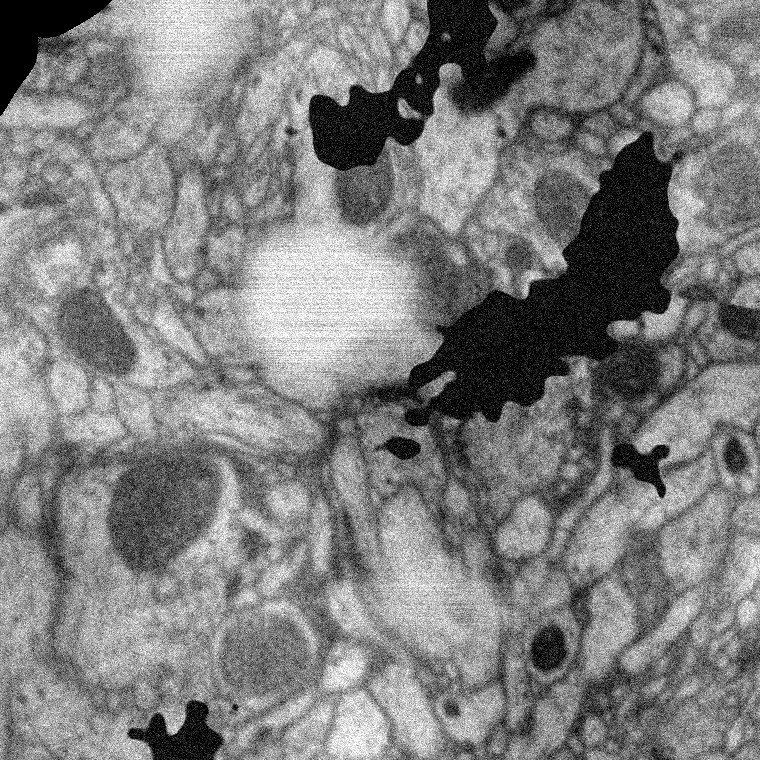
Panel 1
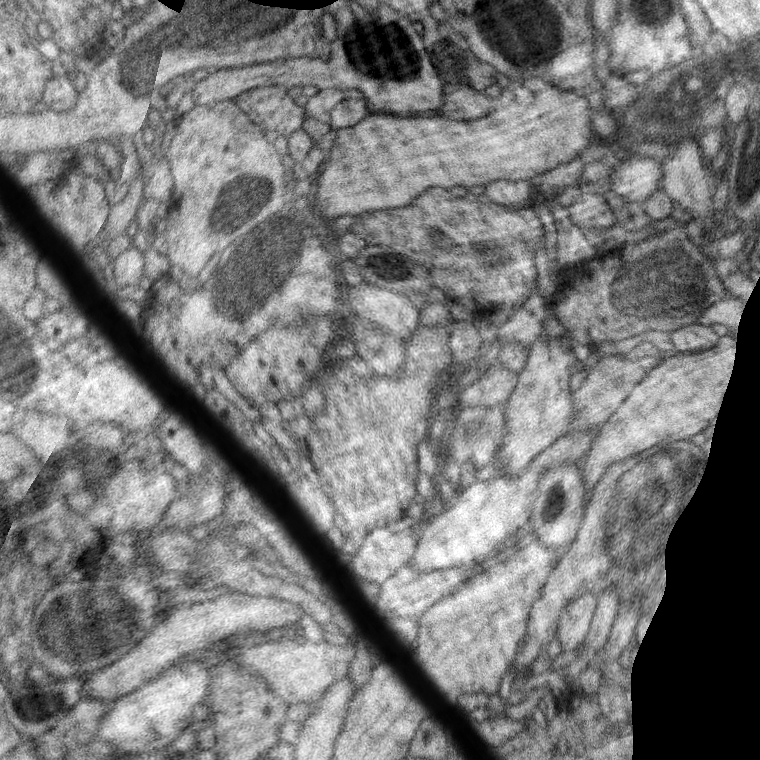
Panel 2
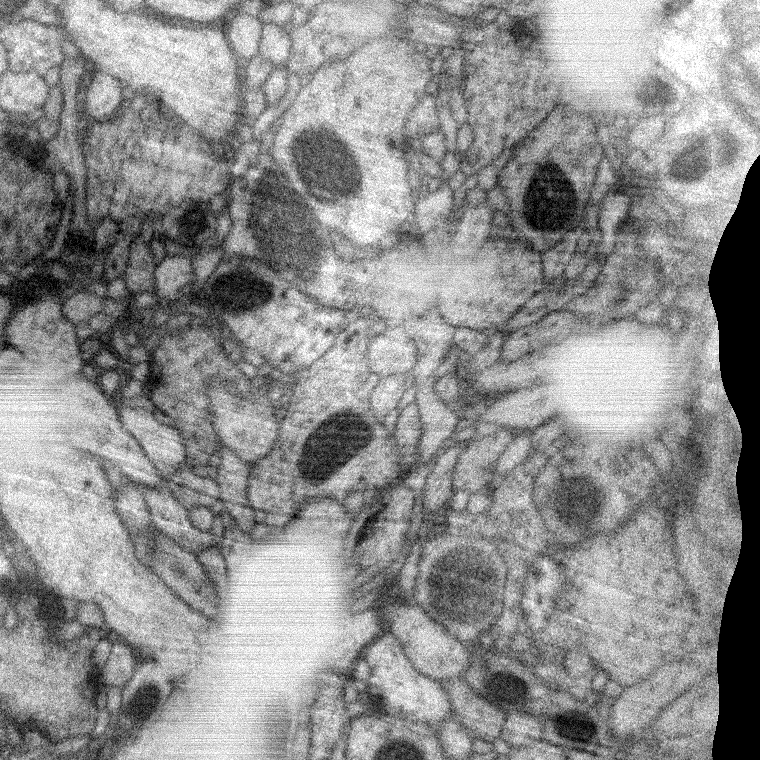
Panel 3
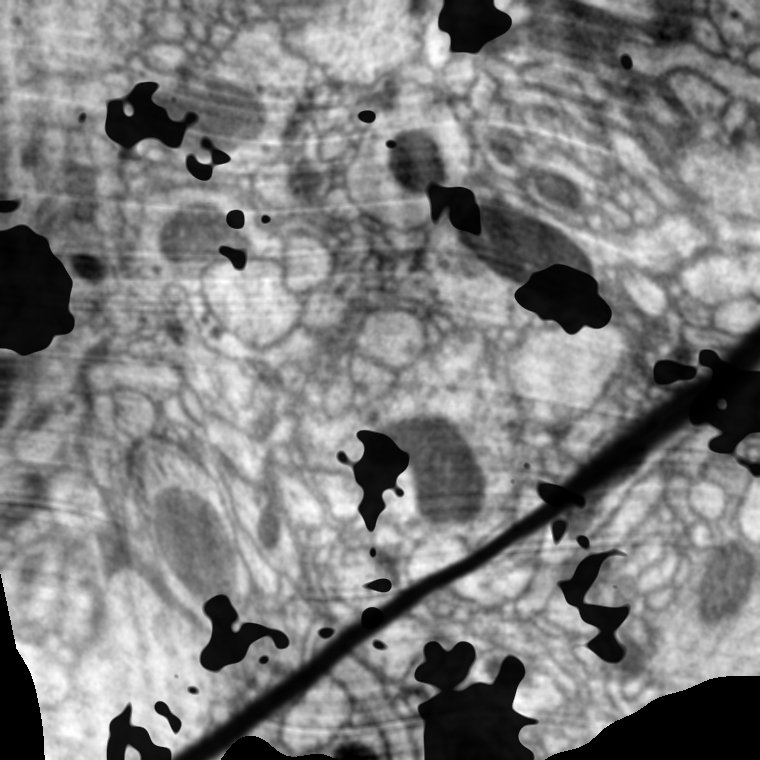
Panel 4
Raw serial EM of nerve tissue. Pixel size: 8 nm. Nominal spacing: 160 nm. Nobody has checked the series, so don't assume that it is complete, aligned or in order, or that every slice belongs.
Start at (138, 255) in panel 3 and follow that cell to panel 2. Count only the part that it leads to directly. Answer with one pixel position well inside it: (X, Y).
(365, 471)

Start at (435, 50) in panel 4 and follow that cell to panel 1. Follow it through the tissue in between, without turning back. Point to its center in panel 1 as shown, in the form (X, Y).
(396, 15)

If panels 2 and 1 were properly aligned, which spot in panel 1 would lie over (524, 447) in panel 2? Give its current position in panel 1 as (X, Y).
(672, 381)

